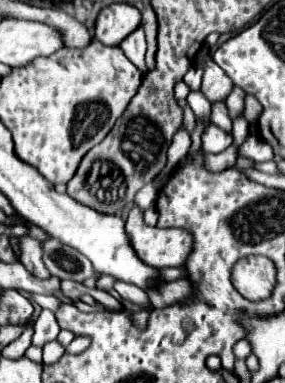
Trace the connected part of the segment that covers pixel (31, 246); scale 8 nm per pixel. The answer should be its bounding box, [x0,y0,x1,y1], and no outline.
[20,236,52,278]

